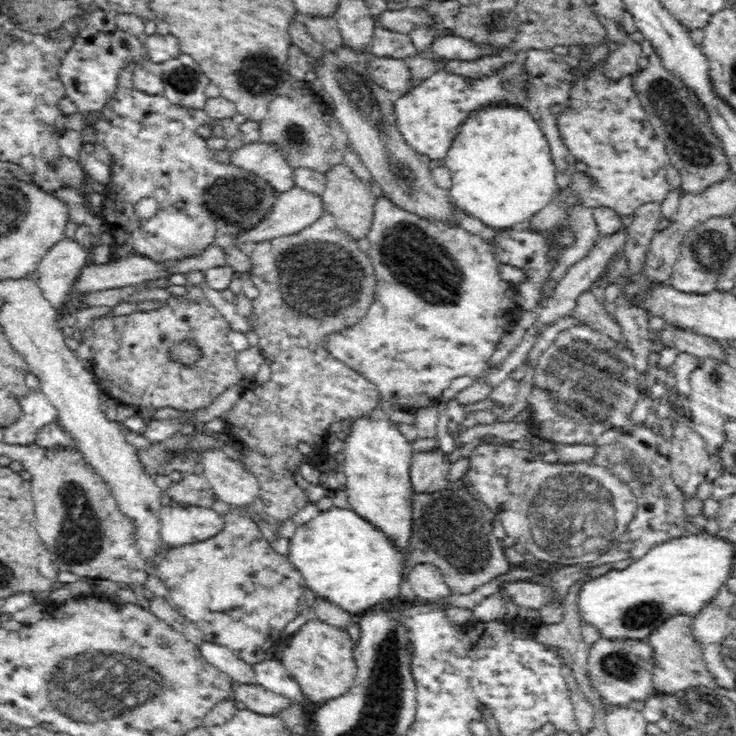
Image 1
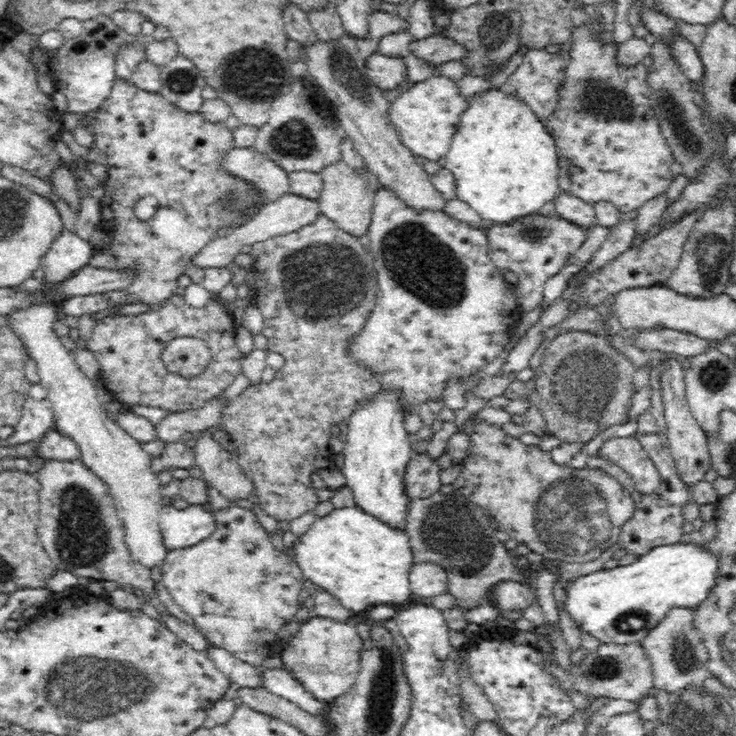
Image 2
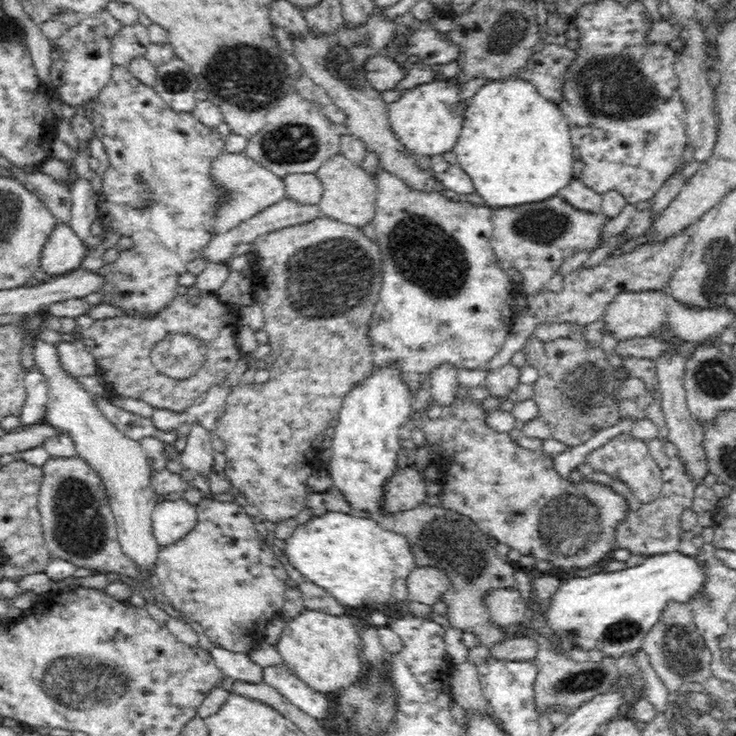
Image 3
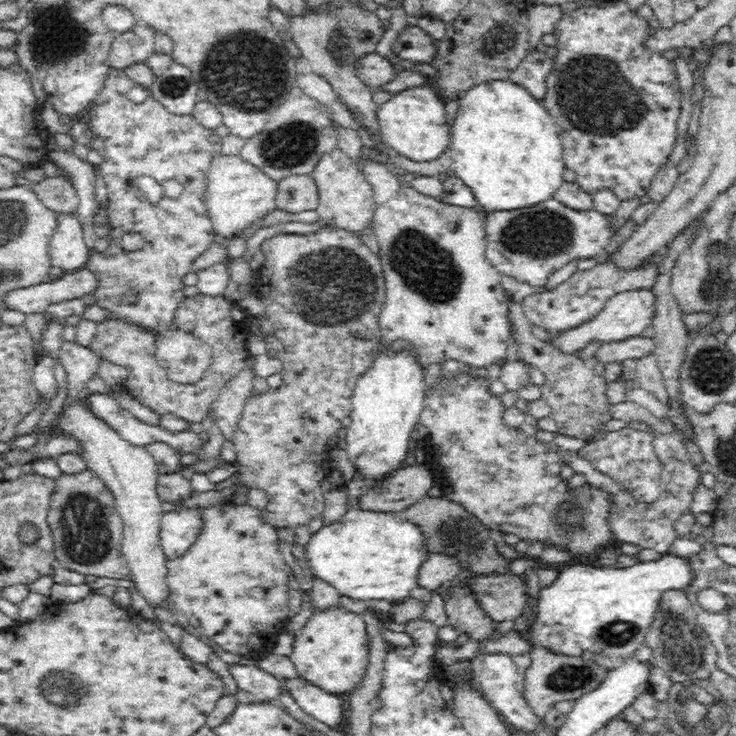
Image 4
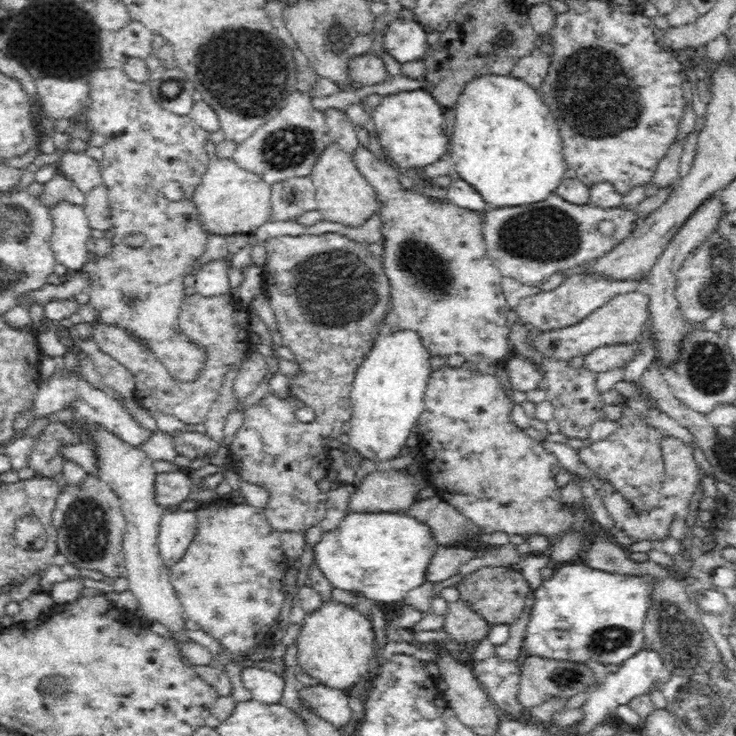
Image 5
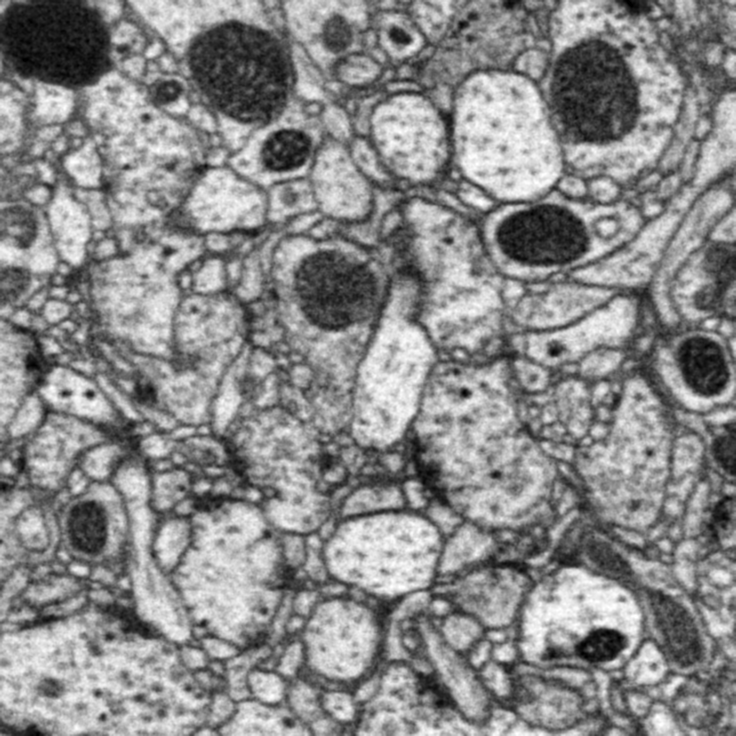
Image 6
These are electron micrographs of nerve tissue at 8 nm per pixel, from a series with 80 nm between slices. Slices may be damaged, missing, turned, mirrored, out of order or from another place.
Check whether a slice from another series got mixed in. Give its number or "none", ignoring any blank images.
none

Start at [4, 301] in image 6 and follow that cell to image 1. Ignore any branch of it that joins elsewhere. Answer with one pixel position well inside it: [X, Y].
[18, 223]

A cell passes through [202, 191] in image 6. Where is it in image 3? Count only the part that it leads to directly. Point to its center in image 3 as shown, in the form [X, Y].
[245, 188]

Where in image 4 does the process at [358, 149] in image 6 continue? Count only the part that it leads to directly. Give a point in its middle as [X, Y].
[443, 295]

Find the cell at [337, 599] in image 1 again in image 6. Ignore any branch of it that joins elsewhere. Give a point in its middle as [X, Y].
[388, 554]

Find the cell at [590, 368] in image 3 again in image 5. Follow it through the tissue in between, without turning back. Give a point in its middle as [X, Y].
[573, 392]

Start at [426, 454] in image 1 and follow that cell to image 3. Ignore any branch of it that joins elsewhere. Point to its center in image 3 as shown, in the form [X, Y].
[406, 490]

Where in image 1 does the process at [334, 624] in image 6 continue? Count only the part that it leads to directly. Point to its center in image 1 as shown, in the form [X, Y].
[322, 657]

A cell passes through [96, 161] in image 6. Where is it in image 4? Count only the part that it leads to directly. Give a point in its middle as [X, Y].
[84, 176]

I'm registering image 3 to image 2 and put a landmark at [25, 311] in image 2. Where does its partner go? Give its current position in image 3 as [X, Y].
[18, 311]

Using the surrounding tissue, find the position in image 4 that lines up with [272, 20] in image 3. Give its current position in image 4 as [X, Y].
[276, 14]

